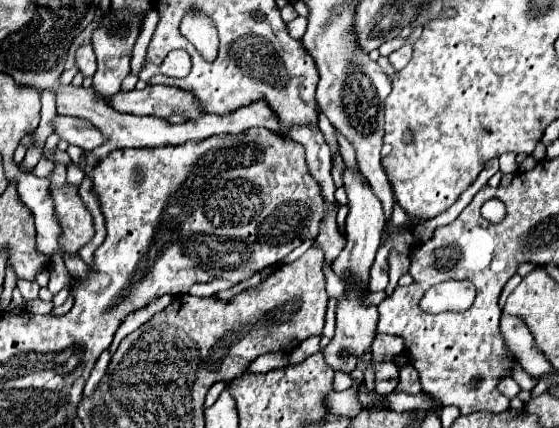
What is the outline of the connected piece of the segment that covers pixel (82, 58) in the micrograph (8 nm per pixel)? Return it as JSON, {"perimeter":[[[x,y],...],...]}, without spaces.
{"perimeter":[[[81,45],[75,51],[75,65],[83,77],[91,77],[96,71],[96,56],[91,45]]]}

